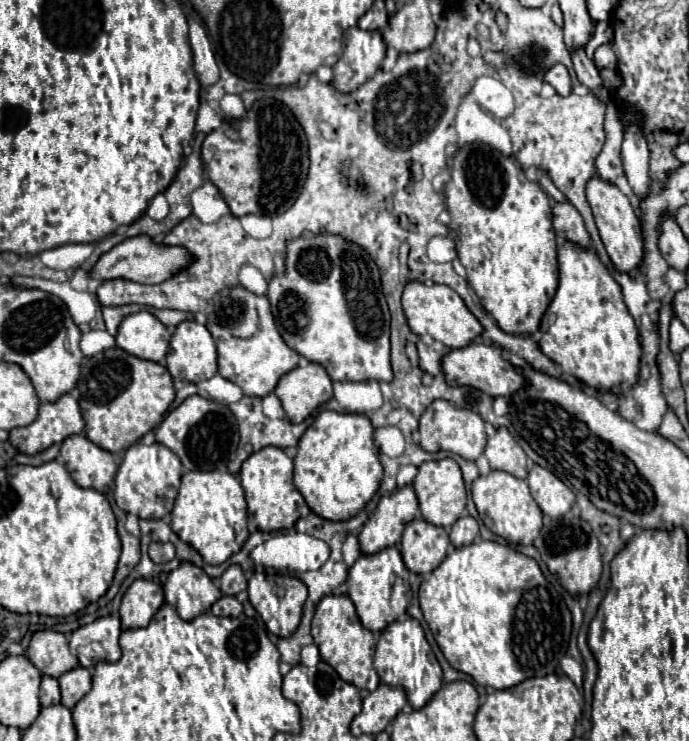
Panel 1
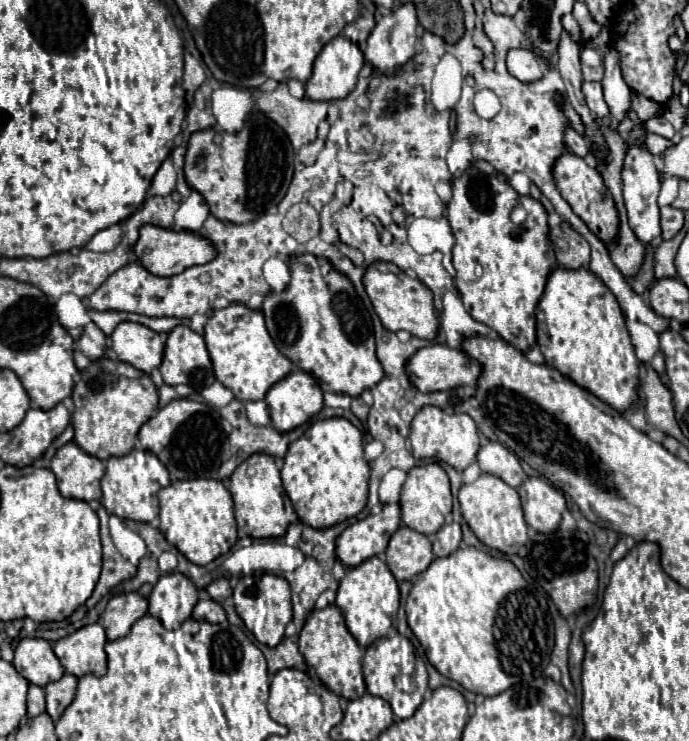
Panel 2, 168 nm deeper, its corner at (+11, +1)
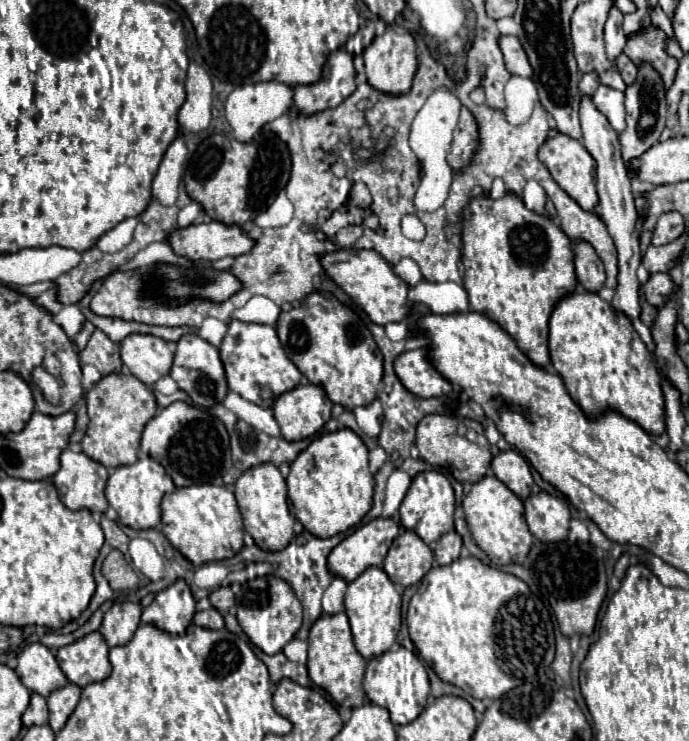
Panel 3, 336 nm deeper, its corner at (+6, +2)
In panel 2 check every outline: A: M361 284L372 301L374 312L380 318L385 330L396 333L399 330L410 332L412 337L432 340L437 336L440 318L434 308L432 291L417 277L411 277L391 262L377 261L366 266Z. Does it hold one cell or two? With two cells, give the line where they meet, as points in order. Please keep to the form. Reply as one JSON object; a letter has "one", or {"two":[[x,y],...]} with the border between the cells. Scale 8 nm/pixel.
{"A":"one"}

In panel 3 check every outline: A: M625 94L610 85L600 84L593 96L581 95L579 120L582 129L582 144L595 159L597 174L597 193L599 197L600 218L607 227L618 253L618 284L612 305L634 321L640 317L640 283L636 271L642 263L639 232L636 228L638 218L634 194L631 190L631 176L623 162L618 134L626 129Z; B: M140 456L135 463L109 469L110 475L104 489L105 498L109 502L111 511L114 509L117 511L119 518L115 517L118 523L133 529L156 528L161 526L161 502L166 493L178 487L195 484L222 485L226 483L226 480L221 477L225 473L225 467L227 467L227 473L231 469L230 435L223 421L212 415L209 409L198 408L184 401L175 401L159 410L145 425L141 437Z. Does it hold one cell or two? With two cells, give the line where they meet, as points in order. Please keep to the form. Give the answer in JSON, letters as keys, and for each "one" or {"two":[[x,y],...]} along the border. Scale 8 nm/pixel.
{"A":{"two":[[592,96],[591,100],[594,106],[618,133]]},"B":{"two":[[141,454],[152,456],[161,465],[176,487]]}}

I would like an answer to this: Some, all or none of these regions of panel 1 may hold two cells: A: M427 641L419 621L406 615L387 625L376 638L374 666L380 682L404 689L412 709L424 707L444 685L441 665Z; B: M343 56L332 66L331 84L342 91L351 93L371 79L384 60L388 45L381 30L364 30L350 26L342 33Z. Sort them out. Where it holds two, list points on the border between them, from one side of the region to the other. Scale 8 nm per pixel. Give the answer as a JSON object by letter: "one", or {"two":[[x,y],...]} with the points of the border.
{"A":"one","B":"one"}

